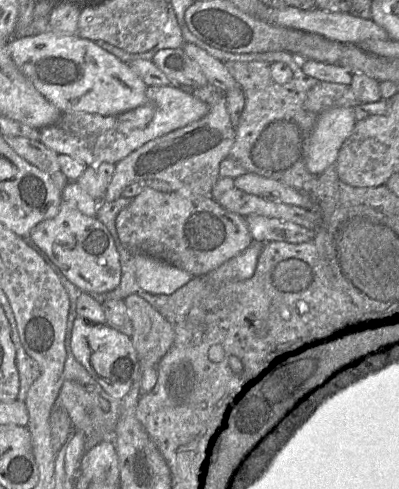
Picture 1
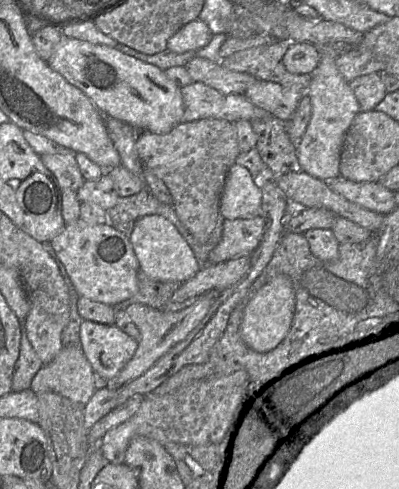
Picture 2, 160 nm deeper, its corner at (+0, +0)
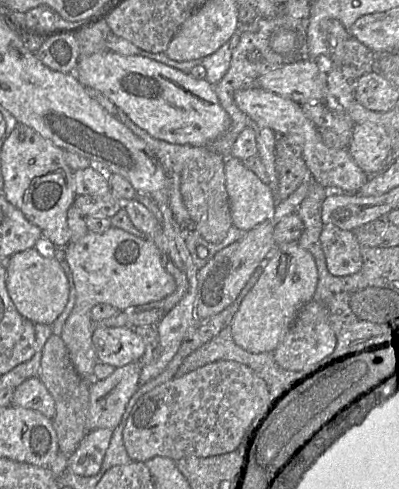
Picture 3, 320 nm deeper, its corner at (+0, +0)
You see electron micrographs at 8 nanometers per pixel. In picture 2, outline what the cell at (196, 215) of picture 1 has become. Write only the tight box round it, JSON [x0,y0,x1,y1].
[208,216,265,264]

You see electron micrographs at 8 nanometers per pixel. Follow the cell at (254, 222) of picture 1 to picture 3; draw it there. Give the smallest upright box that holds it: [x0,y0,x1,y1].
[320,225,362,277]

